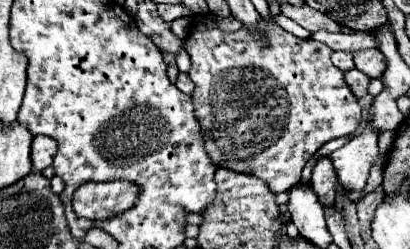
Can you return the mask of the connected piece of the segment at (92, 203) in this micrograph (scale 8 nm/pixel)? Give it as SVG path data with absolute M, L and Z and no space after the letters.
M114 179L112 183L84 183L78 187L72 199L72 207L78 217L86 219L110 219L128 211L138 201L138 185Z

